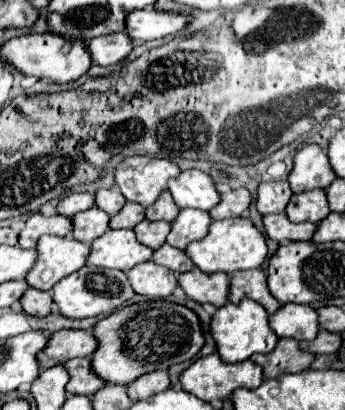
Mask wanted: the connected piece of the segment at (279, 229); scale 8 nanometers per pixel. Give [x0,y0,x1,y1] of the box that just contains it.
[264,213,316,243]

